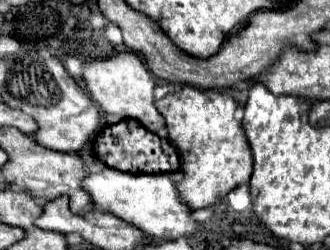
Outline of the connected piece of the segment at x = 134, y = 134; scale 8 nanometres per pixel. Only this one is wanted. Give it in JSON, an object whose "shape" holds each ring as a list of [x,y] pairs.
{"shape":[[[124,119],[116,125],[106,127],[98,135],[94,149],[102,163],[106,163],[112,169],[130,171],[130,173],[176,173],[180,171],[182,165],[178,149],[166,137],[148,131],[136,119]]]}

